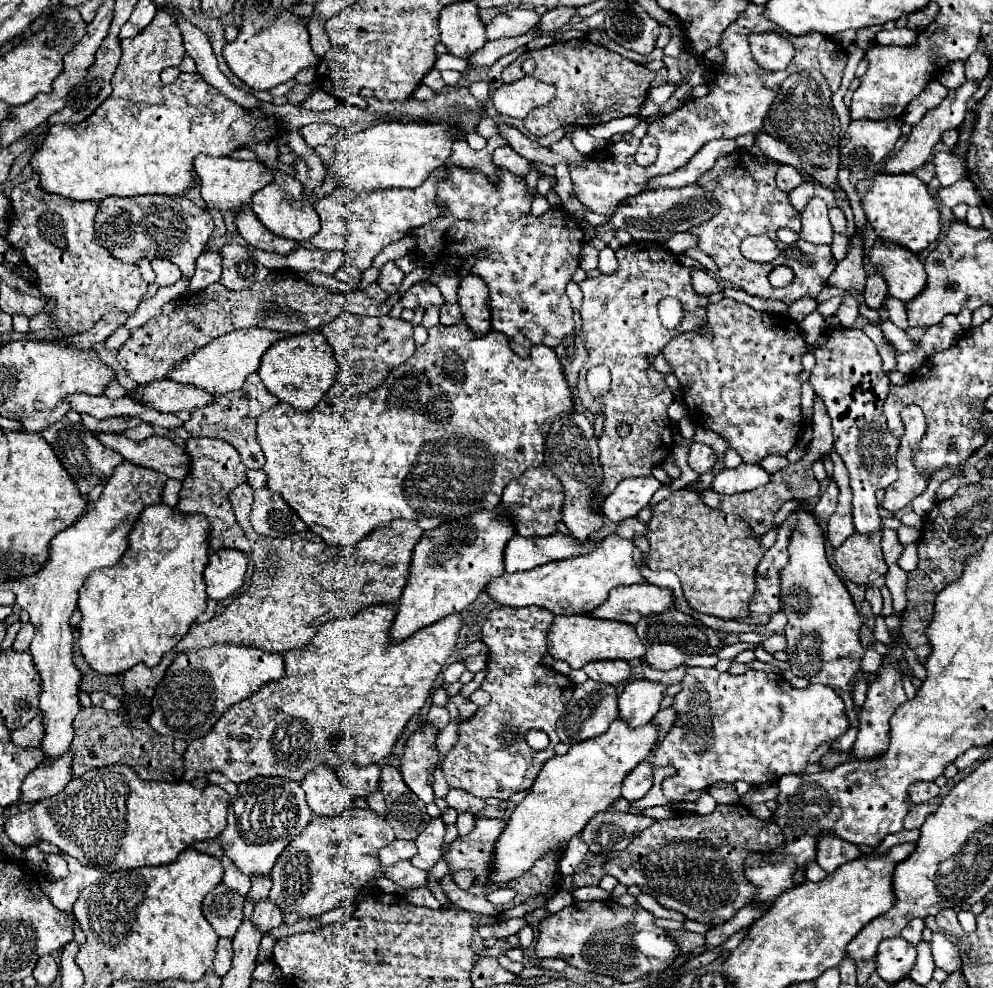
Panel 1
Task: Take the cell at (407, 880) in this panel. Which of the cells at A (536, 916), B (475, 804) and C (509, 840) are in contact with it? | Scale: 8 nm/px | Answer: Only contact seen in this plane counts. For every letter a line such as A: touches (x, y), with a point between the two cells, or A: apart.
A: apart
B: apart
C: apart

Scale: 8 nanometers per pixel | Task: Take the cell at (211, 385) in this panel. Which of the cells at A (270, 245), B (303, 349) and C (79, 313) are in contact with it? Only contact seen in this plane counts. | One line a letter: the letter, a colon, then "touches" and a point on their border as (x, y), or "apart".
A: apart
B: touches (268, 348)
C: apart

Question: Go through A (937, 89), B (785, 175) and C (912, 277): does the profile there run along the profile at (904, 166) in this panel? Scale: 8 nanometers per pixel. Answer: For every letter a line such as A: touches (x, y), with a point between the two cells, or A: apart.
A: touches (933, 108)
B: apart
C: apart

